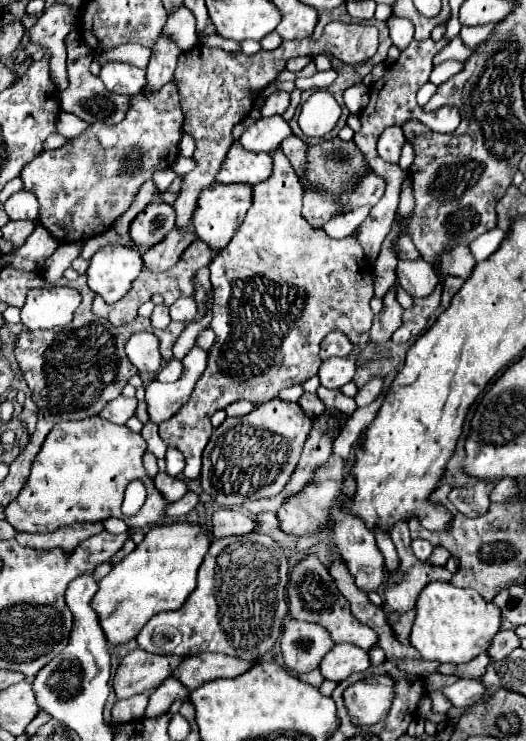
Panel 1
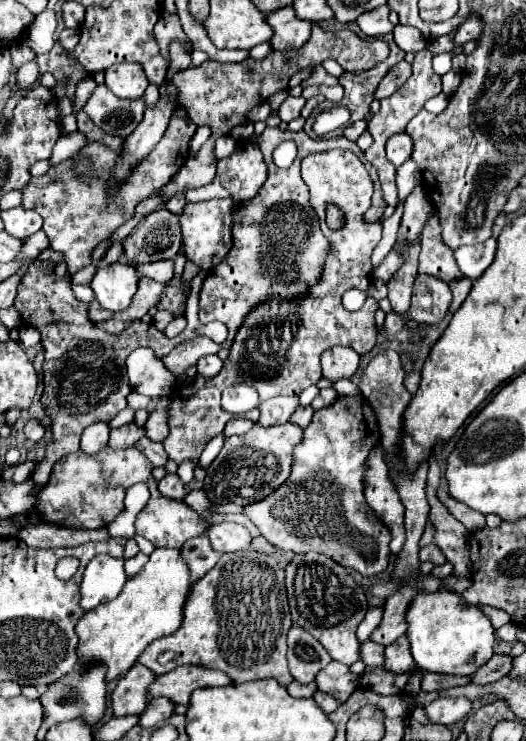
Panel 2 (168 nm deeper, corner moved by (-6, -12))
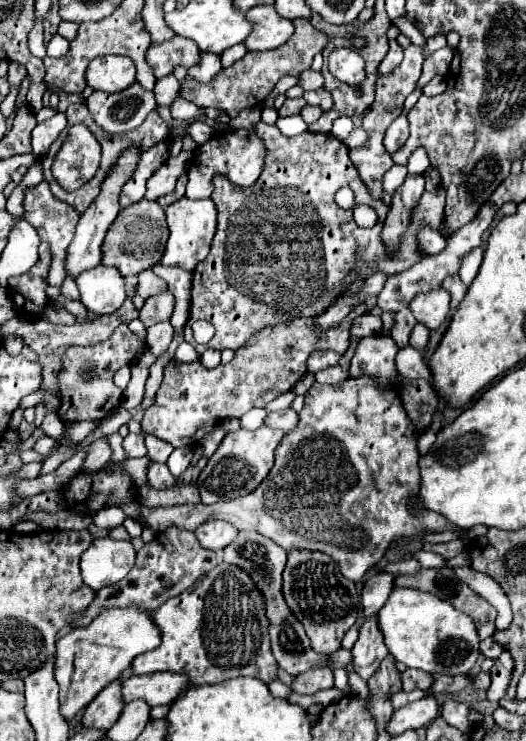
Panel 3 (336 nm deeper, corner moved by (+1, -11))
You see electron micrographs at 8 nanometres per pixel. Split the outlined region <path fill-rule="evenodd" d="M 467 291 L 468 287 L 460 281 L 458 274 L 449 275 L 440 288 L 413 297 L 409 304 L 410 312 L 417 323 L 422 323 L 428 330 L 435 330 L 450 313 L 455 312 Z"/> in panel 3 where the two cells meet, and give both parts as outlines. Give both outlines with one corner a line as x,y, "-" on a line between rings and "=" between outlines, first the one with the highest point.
454,274
445,277
444,282
442,282
442,288
451,295
449,307
451,307
451,313
453,313
458,308
458,304
464,299
468,287
460,281
458,274
=
441,286
413,297
409,309
417,323
422,323
428,330
435,330
451,313
450,300
451,295

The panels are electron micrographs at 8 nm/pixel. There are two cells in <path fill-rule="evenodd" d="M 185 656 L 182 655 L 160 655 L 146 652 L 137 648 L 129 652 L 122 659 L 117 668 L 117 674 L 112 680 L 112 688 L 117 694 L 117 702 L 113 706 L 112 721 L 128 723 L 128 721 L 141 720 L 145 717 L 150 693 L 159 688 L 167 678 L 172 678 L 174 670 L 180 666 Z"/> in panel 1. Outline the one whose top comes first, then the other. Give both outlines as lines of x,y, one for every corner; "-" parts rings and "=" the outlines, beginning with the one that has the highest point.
137,648
122,659
112,680
117,699
127,699
143,693
152,693
174,670
185,656
160,655
=
150,693
138,694
127,699
118,699
112,710
112,721
128,723
145,717

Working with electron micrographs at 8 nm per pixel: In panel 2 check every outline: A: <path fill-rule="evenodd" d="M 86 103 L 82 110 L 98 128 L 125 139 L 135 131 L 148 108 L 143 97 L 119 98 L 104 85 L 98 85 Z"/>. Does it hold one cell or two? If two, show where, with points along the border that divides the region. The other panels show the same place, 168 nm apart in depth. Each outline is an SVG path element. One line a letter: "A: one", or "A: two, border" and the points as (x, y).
A: one

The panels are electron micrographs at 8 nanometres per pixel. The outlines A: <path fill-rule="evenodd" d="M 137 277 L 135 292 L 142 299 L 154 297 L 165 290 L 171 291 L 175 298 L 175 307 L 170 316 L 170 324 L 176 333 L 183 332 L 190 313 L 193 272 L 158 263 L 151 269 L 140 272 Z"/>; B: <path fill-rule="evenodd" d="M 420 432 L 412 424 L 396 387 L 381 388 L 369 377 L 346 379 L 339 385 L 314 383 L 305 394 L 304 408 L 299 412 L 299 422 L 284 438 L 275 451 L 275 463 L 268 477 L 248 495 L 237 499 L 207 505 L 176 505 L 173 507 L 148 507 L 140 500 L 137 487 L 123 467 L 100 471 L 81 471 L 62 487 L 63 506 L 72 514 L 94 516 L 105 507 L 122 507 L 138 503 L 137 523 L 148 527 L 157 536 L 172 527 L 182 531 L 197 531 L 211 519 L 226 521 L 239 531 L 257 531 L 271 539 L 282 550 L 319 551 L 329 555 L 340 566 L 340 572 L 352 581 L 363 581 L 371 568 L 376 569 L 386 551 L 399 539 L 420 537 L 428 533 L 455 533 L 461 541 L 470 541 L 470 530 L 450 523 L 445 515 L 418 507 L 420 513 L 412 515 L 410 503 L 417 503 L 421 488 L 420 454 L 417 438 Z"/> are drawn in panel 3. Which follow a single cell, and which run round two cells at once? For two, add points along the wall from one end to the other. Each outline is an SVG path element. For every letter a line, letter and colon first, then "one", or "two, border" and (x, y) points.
A: two, border (151, 269), (166, 283), (169, 289)
B: one

